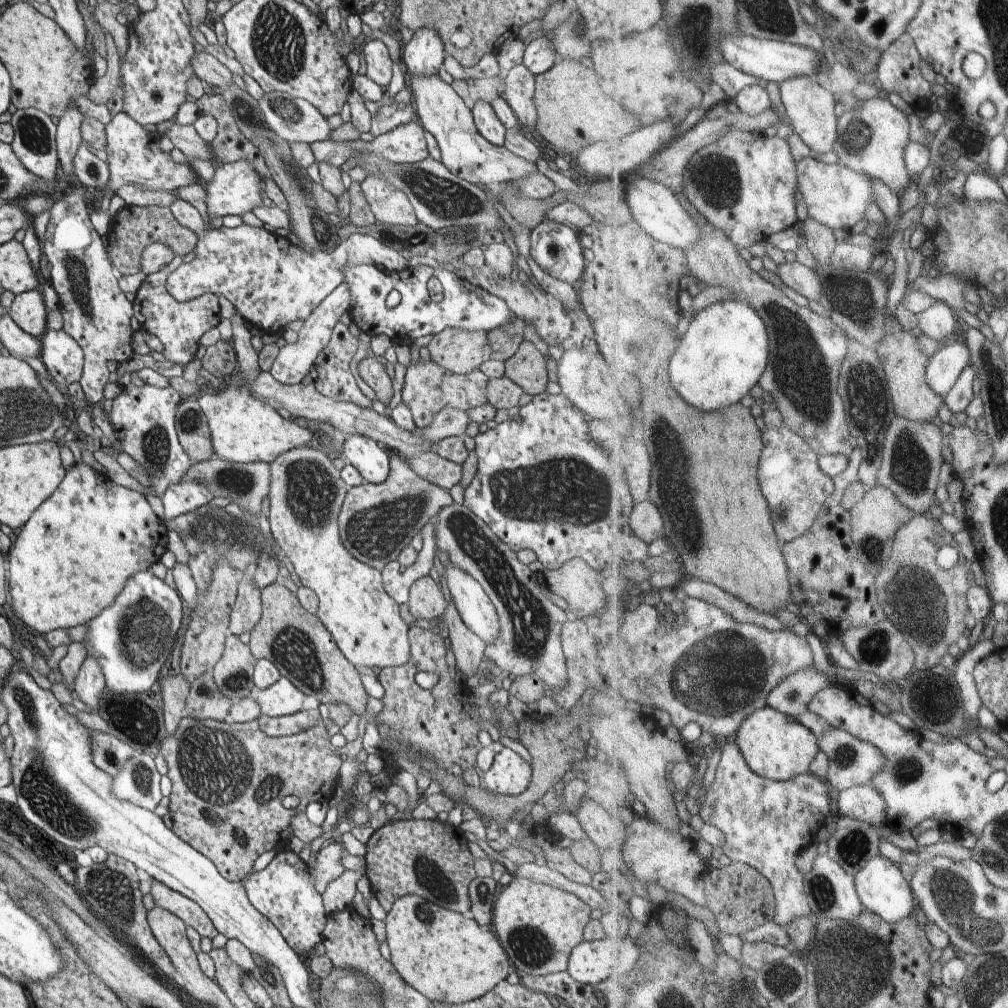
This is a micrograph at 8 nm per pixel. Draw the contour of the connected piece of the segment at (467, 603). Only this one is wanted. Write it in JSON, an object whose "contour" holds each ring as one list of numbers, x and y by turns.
{"contour":[[454,565,444,567,444,578,452,596,451,602,456,604,464,624,484,644,492,644,500,634,500,620,488,594,471,574]]}

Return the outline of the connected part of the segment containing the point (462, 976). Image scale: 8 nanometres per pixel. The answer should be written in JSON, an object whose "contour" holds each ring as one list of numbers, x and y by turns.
{"contour":[[416,894,396,899,384,920,386,939,390,949,390,961,398,974,412,988,431,1001,465,1003,484,996,500,981,504,981,513,967,499,940,490,929,481,927,476,920,465,918,462,913,442,908]]}

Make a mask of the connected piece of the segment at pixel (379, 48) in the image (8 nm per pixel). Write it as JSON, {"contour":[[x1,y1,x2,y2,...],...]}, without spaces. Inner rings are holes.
{"contour":[[365,40,360,45,360,49,364,52,364,60,366,60,366,76,378,86,388,86,392,78,393,62,384,41]]}

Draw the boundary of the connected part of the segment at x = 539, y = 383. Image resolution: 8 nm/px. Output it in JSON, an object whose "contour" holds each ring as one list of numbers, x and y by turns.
{"contour":[[522,341,516,354,505,360,505,376,515,382,524,393,544,393,548,384,546,358,530,341]]}

